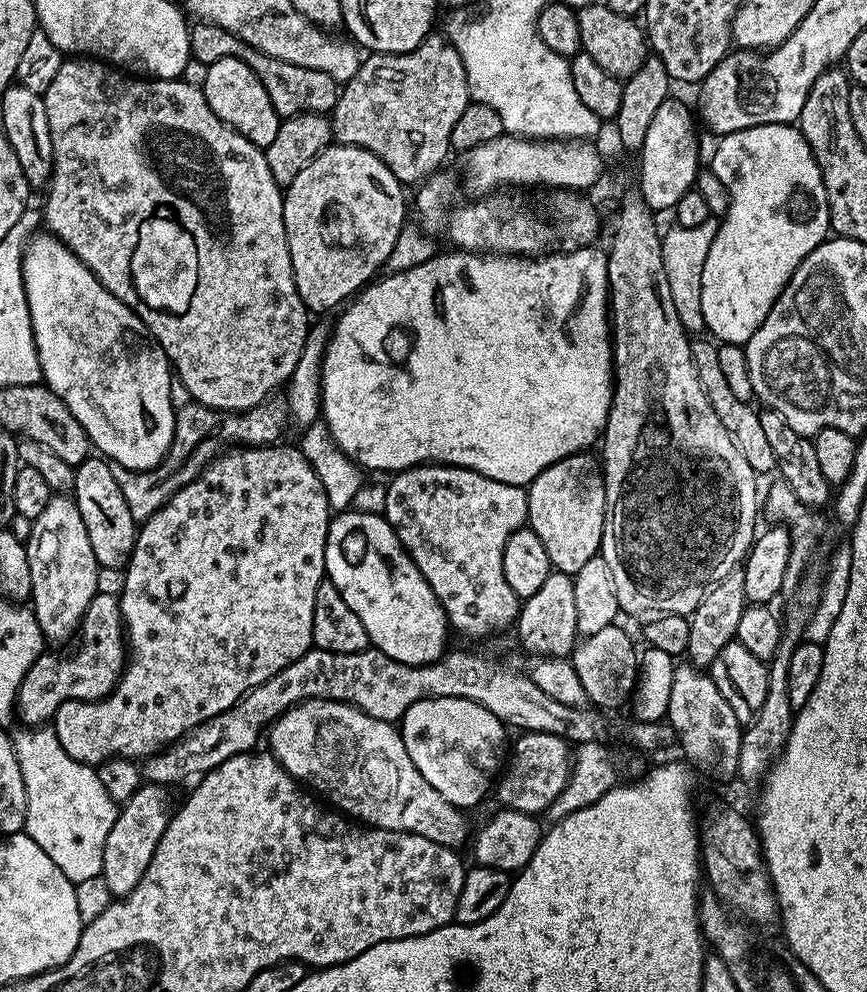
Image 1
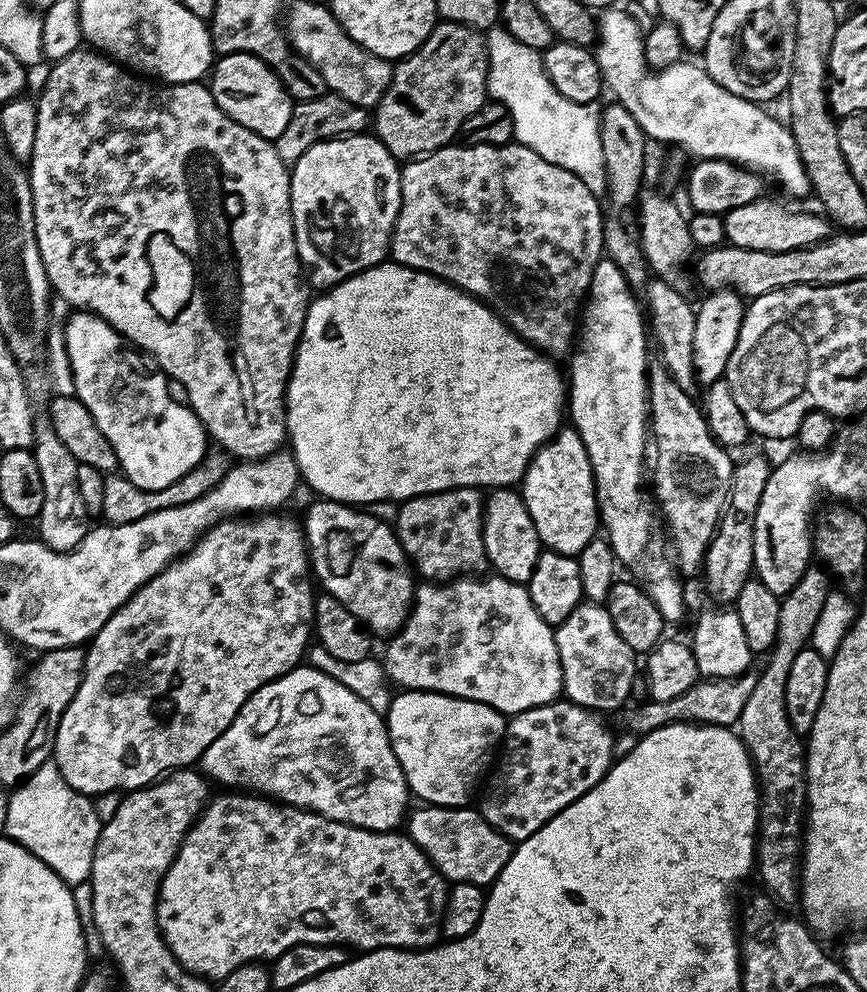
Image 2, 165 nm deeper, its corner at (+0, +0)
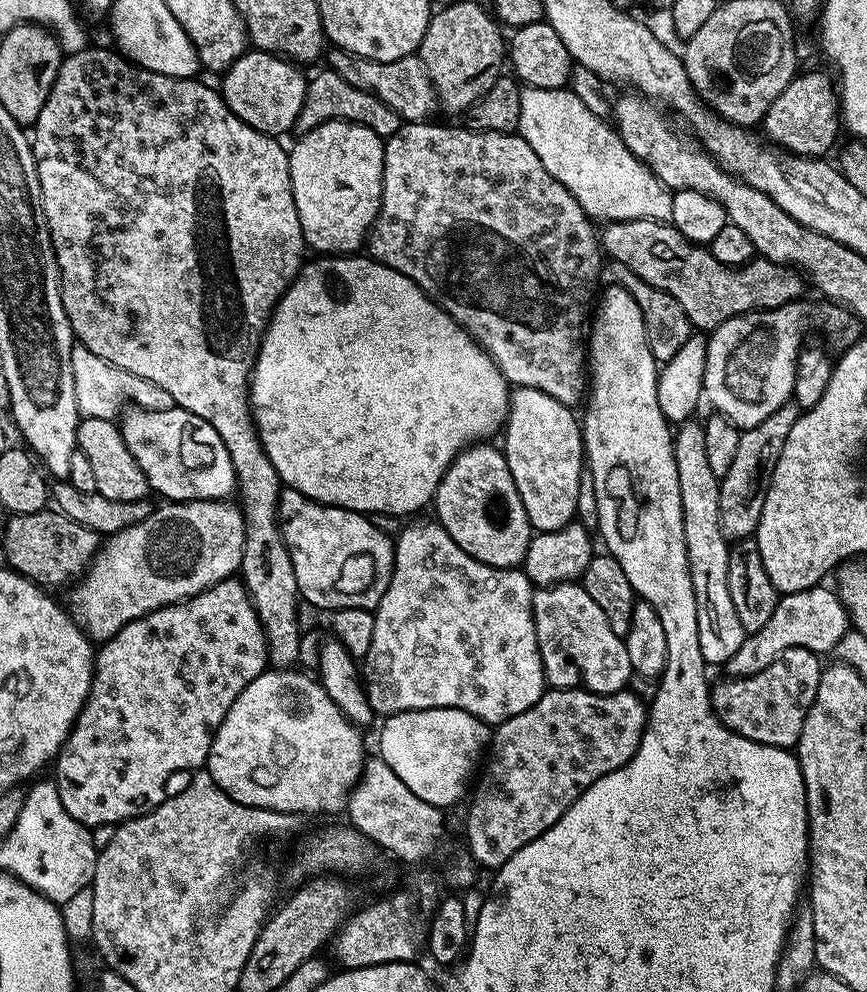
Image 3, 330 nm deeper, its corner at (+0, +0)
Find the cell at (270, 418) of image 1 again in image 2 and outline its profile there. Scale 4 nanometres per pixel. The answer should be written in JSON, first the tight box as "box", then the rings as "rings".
{"box":[100,450,230,524],"rings":[[[212,450],[205,455],[194,470],[182,474],[178,482],[170,482],[162,490],[142,490],[134,486],[124,474],[105,475],[102,486],[102,510],[100,516],[109,524],[125,524],[126,522],[138,522],[138,518],[146,518],[146,514],[154,514],[158,510],[166,510],[174,506],[186,506],[186,502],[194,502],[202,498],[202,494],[209,492],[228,473],[230,467],[230,457],[223,450]]]}

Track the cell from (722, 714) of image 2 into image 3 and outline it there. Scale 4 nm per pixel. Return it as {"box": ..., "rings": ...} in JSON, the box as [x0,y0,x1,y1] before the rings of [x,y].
{"box":[726,586,850,678],"rings":[[[817,586],[801,592],[786,592],[777,599],[774,614],[770,614],[770,622],[762,626],[762,630],[745,635],[742,646],[729,658],[726,665],[727,675],[732,678],[753,676],[774,658],[778,658],[791,648],[805,648],[817,654],[831,653],[836,643],[850,630],[848,611],[843,602],[831,587]]]}

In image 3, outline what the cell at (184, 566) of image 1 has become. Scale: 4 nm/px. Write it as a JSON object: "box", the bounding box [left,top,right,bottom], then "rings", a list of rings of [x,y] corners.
{"box":[54,578,269,830],"rings":[[[236,578],[218,582],[212,588],[199,592],[198,595],[191,596],[189,600],[184,600],[180,604],[171,604],[153,612],[145,612],[138,619],[131,620],[126,626],[122,626],[118,634],[114,634],[99,645],[94,656],[92,689],[88,691],[88,700],[76,719],[68,741],[65,742],[54,761],[54,769],[56,768],[54,783],[56,789],[60,791],[62,806],[66,806],[66,814],[70,814],[70,818],[74,818],[85,828],[97,830],[96,828],[102,827],[103,824],[115,826],[154,810],[169,795],[168,779],[175,772],[186,771],[187,773],[189,770],[203,769],[207,765],[212,738],[218,726],[222,726],[230,706],[234,706],[238,694],[242,694],[242,690],[246,690],[246,686],[250,686],[250,682],[254,682],[254,678],[258,678],[258,674],[262,674],[269,664],[268,639],[264,637],[264,627],[260,625],[256,607],[253,606],[252,599],[248,597],[247,588]]]}

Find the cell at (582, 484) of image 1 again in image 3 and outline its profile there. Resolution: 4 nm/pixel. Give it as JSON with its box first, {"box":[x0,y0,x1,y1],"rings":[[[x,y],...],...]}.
{"box":[502,388,586,532],"rings":[[[516,388],[508,402],[503,436],[502,451],[533,529],[549,532],[573,523],[579,476],[586,471],[582,424],[577,413],[542,390]]]}

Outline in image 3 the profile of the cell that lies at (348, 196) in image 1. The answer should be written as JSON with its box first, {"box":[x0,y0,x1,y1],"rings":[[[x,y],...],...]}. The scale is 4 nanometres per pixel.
{"box":[288,120,385,256],"rings":[[[331,120],[314,130],[303,133],[288,152],[290,182],[298,222],[302,226],[304,243],[313,253],[329,256],[356,254],[365,247],[372,223],[380,212],[382,182],[384,181],[385,141],[374,130],[348,120]]]}

